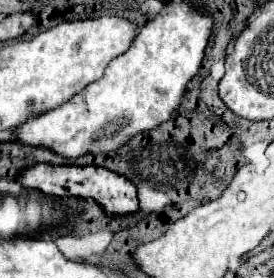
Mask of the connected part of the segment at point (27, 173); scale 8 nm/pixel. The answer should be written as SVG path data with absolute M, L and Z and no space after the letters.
M34 163L22 169L16 177L22 187L40 189L46 195L54 197L92 197L96 199L108 215L128 215L138 211L138 197L136 187L122 175L116 175L102 167L78 167L78 165L52 165L52 163Z

